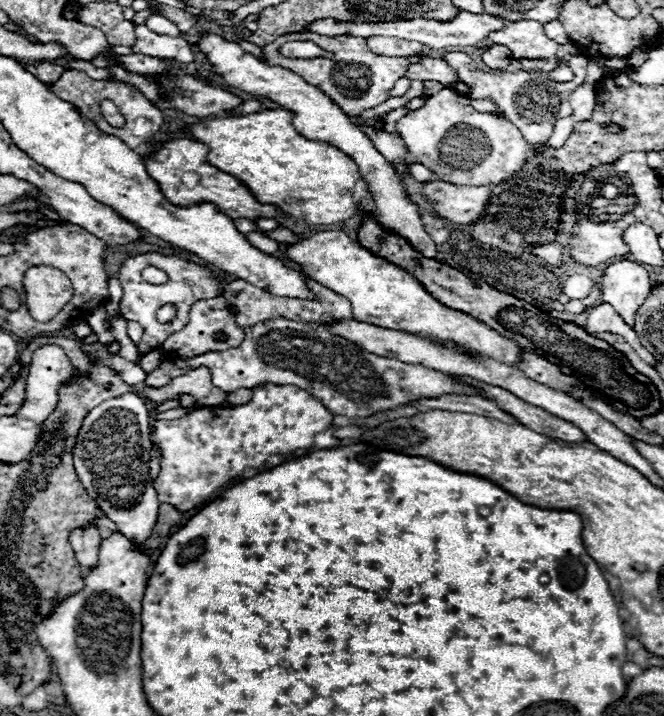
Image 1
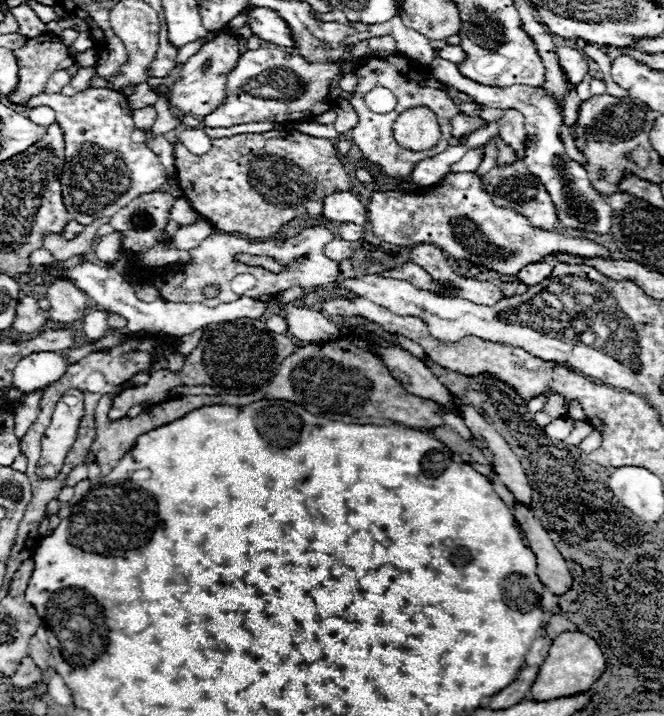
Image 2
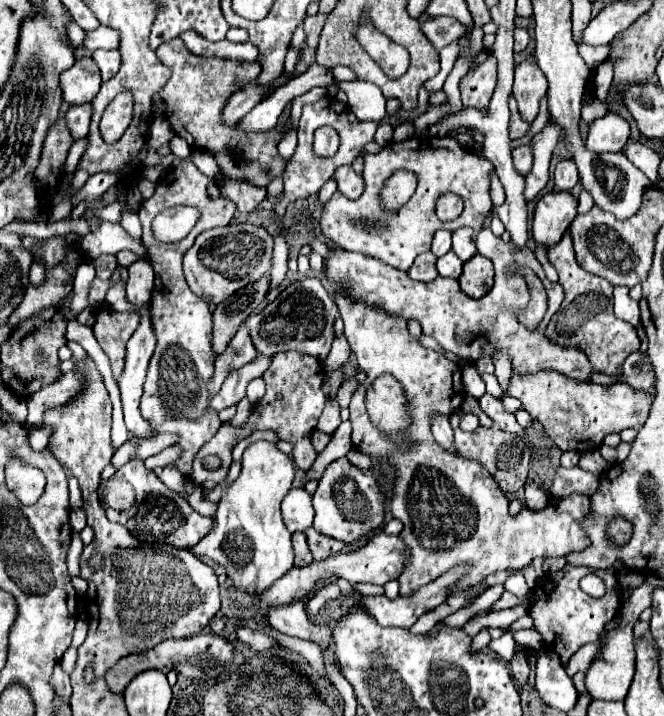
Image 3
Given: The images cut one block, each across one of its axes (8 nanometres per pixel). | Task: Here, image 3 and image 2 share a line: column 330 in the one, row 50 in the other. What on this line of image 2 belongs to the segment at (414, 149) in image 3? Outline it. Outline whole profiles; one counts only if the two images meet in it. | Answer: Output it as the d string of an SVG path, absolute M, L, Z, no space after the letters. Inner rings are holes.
M218 34L216 38L206 42L184 64L178 84L170 90L170 104L186 114L194 114L200 118L214 112L226 100L226 78L228 78L228 72L232 72L232 68L236 66L240 54L242 54L240 46L230 34Z

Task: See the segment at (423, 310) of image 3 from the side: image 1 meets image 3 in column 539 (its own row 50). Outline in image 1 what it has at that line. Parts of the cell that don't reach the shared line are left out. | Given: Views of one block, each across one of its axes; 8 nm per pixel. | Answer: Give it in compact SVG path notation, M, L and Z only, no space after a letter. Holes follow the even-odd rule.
M284 34L278 40L262 46L262 56L264 56L264 64L272 64L272 66L282 66L288 68L292 72L296 72L298 76L302 76L308 84L320 88L322 92L326 92L332 100L336 100L336 104L340 104L340 108L344 108L344 112L348 112L348 116L360 116L360 112L364 112L364 108L374 108L376 104L382 104L384 100L388 100L388 92L394 88L396 80L402 78L410 66L408 58L404 60L396 60L390 56L376 56L368 46L364 38L358 36L312 36L312 34ZM292 40L310 40L318 46L322 46L324 50L332 52L334 58L314 58L314 60L290 60L278 54L278 48L284 42L292 42Z

